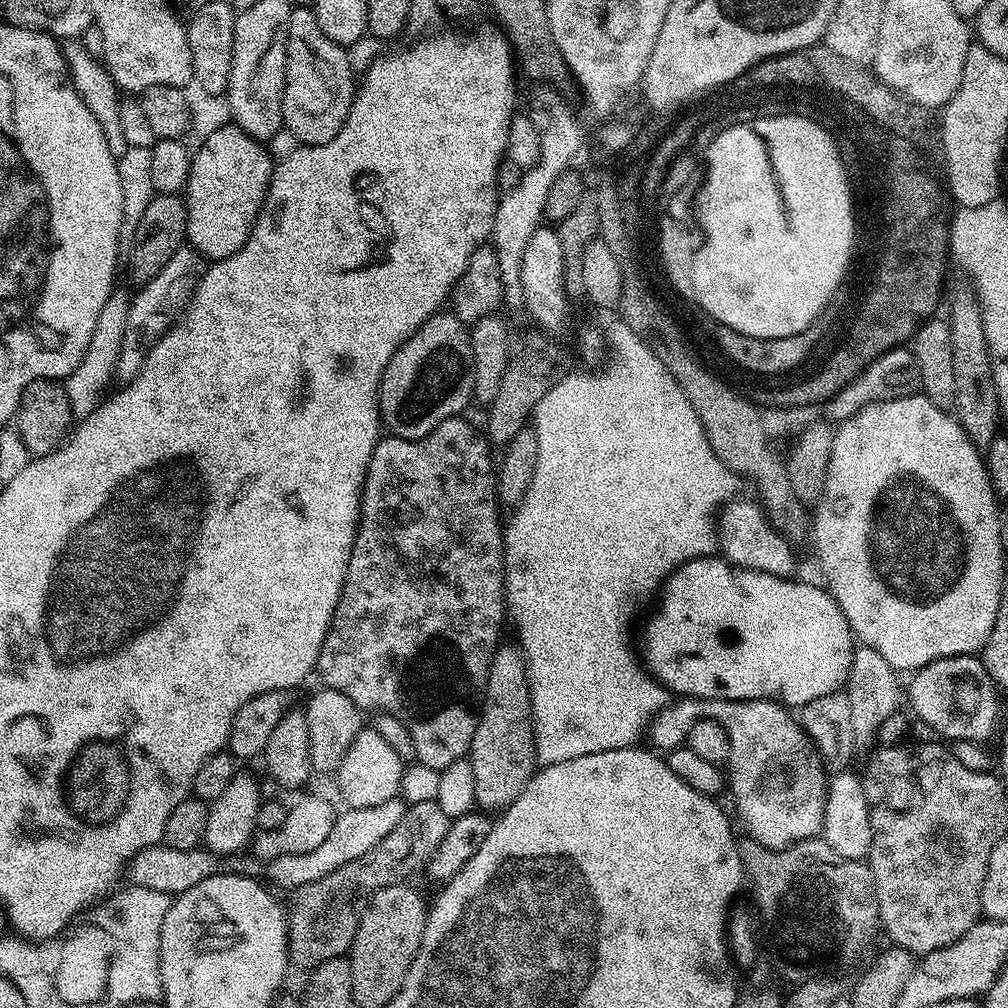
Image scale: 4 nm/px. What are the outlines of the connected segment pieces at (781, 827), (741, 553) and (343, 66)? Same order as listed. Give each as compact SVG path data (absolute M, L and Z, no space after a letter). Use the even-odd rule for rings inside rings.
M680 698L675 702L669 703L667 708L663 708L660 713L652 719L650 725L650 736L652 732L653 745L651 744L651 747L664 754L671 752L673 748L677 747L676 720L685 720L685 722L691 722L693 720L713 720L714 722L718 722L722 727L724 727L726 734L730 738L730 758L726 765L726 784L730 789L730 792L732 788L732 796L736 799L736 808L740 811L740 820L746 827L748 827L747 835L767 848L788 848L792 844L797 844L803 840L810 840L821 835L824 826L824 799L828 793L829 782L829 777L827 775L824 776L824 772L826 773L826 765L824 761L820 759L819 752L816 751L812 741L808 739L799 719L797 719L793 713L791 716L788 712L791 711L789 711L785 705L774 700L693 700L691 698Z
M743 498L728 501L718 513L718 548L723 559L737 568L749 568L771 576L791 577L796 568L796 556L792 553L793 541L787 540L775 528L759 503Z
M293 7L286 22L286 62L282 94L283 127L304 146L325 144L342 130L358 87L345 45L330 42L318 26L311 7Z

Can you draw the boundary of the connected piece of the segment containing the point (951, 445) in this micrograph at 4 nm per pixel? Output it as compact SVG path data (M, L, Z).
M922 394L867 404L861 412L843 421L835 429L830 466L826 470L826 486L822 498L814 506L814 515L810 520L810 544L816 547L816 556L824 571L823 583L836 599L836 604L852 628L853 637L863 647L878 650L878 654L882 654L882 658L886 658L886 662L890 662L897 673L912 674L938 658L971 656L983 649L990 629L994 627L994 618L998 615L998 594L1002 594L1002 582L1006 578L1006 545L1000 537L1001 509L996 508L996 503L998 497L990 486L981 449L970 442L955 415L934 406Z

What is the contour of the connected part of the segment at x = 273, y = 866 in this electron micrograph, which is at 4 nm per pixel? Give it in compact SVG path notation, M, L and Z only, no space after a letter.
M403 799L378 802L378 806L362 806L361 808L345 807L336 817L334 826L330 826L330 834L310 854L282 854L263 865L264 876L273 880L280 888L295 890L303 884L318 882L318 878L326 878L326 874L334 874L338 866L346 866L346 862L354 862L354 858L362 858L366 850L378 846L394 826L404 820L406 804Z

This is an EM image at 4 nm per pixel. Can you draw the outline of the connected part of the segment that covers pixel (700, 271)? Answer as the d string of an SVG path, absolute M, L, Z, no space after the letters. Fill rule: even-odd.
M771 116L745 124L732 124L729 128L721 127L717 132L708 144L706 175L702 181L703 201L698 205L700 224L704 227L704 245L696 248L700 256L700 260L696 260L696 292L700 292L700 308L717 322L754 338L783 338L798 334L818 319L824 307L829 307L830 294L834 291L832 284L840 280L840 268L844 268L844 256L848 256L848 232L852 232L852 224L848 224L848 192L844 192L848 175L840 160L840 151L827 129L800 116Z

